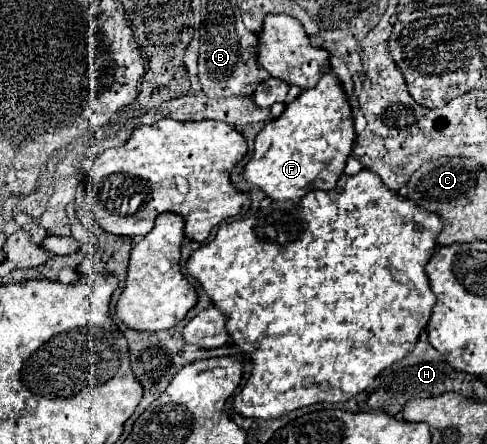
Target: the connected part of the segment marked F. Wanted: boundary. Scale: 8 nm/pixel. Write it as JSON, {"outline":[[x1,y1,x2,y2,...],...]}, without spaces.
{"outline":[[324,74,316,88,302,90,280,118,270,120,254,140,254,154,240,178,272,200,300,202,310,190,330,190,346,166,356,138,352,110,336,74]]}

